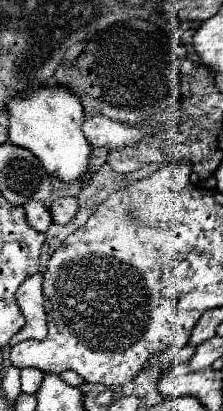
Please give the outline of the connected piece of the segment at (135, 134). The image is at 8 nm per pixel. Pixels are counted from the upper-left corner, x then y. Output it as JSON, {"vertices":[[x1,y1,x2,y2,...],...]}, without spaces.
{"vertices":[[106,116,86,118,82,124,82,132,92,148,104,146,110,150,120,148,120,146,130,146,144,136,142,130,130,128,126,124,118,124,116,120,110,120]]}

